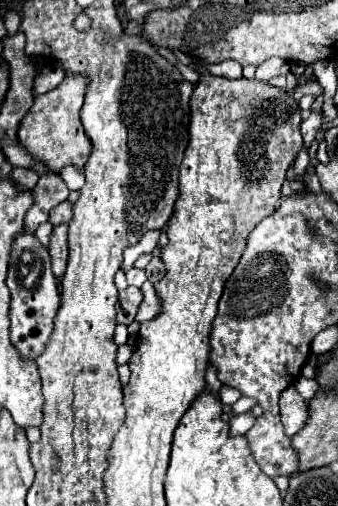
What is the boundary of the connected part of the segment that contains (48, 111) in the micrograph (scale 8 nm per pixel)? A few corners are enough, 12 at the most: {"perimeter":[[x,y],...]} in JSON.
{"perimeter":[[86,78],[36,96],[18,142],[48,172],[82,170]]}

